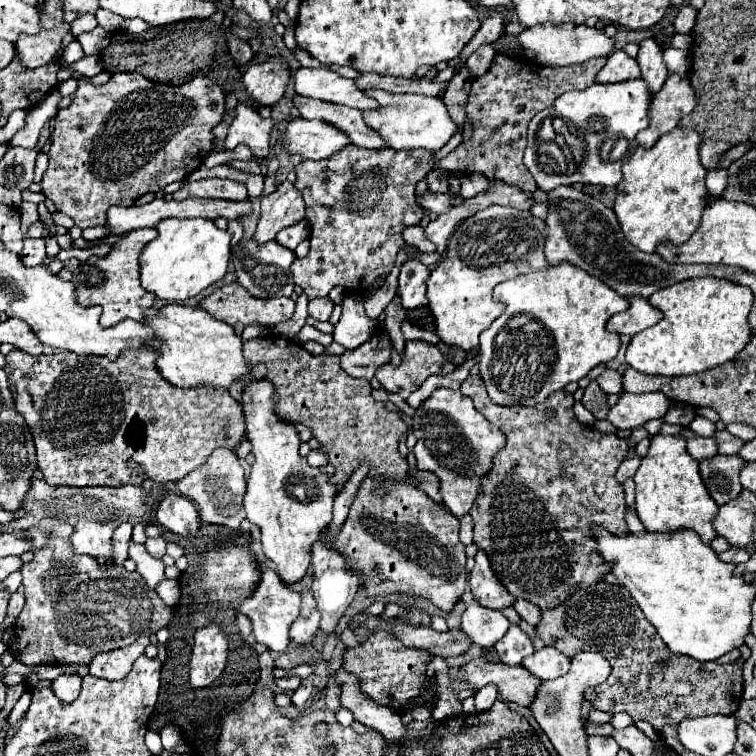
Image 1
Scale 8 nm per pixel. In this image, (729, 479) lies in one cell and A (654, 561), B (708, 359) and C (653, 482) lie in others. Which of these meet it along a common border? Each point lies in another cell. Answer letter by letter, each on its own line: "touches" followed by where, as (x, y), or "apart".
A: apart
B: apart
C: touches (704, 485)

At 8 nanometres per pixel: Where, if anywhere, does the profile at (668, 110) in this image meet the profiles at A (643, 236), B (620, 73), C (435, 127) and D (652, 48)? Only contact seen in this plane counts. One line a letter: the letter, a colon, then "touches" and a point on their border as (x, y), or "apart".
A: touches (657, 141)
B: apart
C: apart
D: touches (661, 87)

